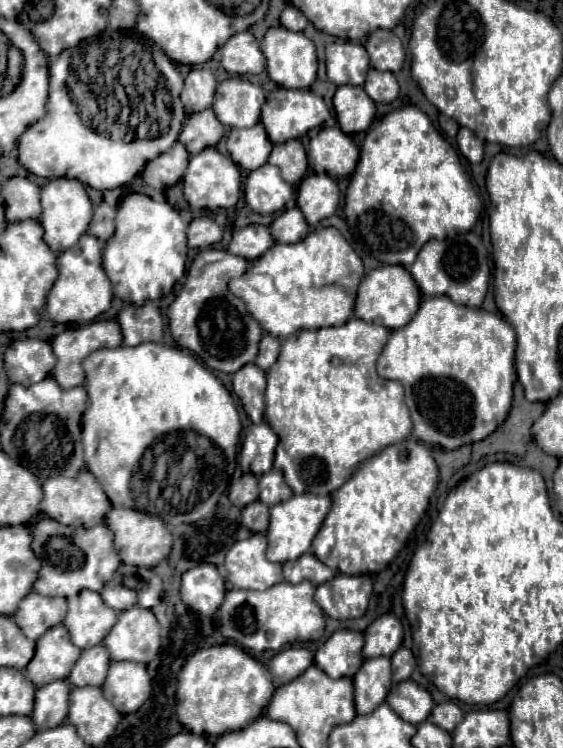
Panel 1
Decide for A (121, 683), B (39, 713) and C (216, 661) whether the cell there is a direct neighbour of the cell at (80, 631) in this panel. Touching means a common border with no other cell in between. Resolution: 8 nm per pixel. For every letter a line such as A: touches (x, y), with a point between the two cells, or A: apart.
A: apart
B: apart
C: apart

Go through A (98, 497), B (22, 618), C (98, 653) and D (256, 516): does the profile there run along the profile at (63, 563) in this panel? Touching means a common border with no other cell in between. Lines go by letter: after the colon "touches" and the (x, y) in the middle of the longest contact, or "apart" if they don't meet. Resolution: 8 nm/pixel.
A: touches (65, 524)
B: touches (46, 595)
C: apart
D: apart

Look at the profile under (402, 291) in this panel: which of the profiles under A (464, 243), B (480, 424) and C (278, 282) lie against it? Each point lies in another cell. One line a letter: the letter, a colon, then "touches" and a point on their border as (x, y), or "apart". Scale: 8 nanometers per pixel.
A: touches (414, 280)
B: touches (411, 318)
C: touches (356, 295)

